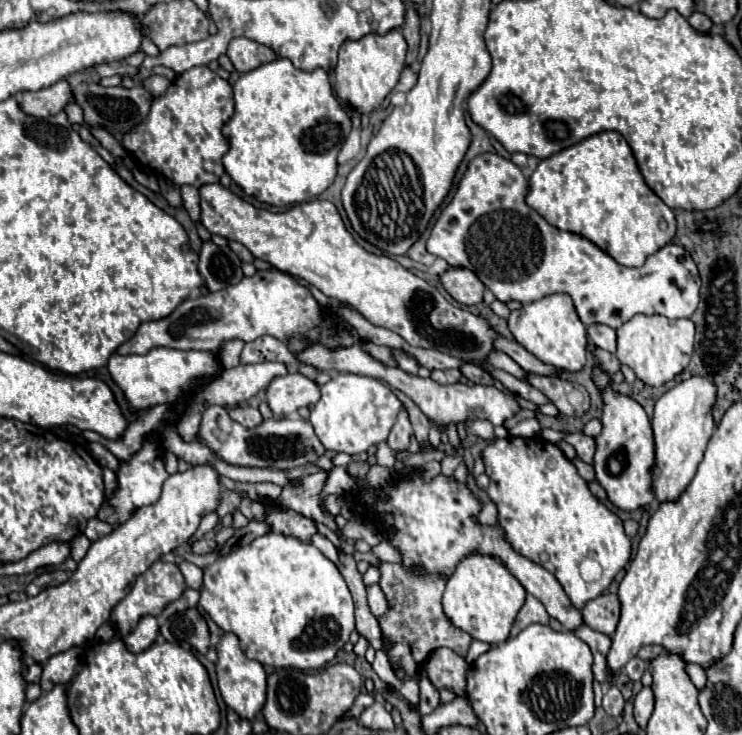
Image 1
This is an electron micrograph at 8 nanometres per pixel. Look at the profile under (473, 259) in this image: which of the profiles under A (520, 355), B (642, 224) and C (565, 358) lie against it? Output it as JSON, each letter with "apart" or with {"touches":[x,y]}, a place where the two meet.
{"A":"apart","B":{"touches":[584,236]},"C":{"touches":[571,300]}}

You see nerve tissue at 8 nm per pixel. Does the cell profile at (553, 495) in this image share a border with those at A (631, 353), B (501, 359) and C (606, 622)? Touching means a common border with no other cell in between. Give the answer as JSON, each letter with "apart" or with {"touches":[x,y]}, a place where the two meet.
{"A":"apart","B":"apart","C":{"touches":[594,598]}}

